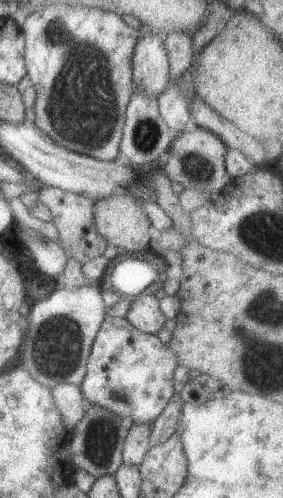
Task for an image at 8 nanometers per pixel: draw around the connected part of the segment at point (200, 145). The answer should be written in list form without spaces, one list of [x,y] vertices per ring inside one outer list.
[[[191,125],[182,133],[174,135],[168,150],[168,160],[164,164],[164,173],[171,182],[180,184],[183,190],[193,189],[208,197],[224,189],[231,182],[224,165],[227,149],[212,132]]]

